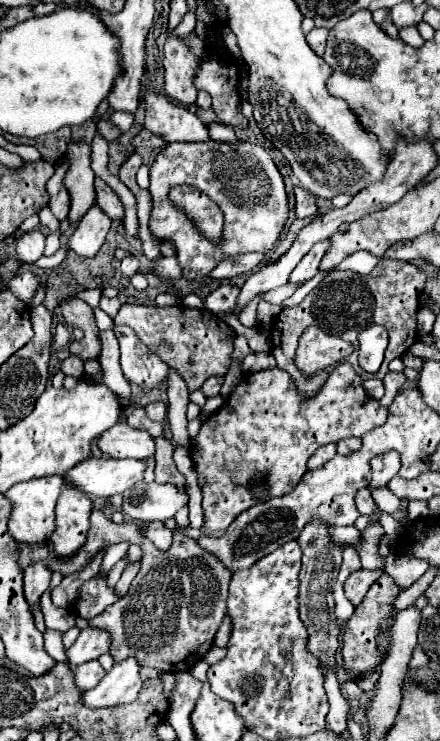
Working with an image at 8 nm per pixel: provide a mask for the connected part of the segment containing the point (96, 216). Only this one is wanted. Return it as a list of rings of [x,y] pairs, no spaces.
[[[90,208],[88,214],[84,214],[84,218],[76,224],[70,240],[68,240],[68,246],[70,250],[74,250],[78,256],[94,256],[100,246],[104,244],[104,238],[110,230],[110,224],[112,220],[100,210],[100,208]]]

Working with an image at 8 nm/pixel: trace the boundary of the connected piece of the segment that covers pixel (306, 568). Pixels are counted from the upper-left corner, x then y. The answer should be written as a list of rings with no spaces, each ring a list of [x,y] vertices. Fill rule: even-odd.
[[[316,520],[312,524],[306,524],[304,530],[298,536],[298,544],[302,548],[302,570],[300,570],[300,594],[298,594],[298,602],[300,602],[300,620],[304,622],[304,626],[308,628],[308,650],[320,660],[320,672],[326,674],[328,670],[338,672],[340,666],[336,662],[336,652],[340,648],[340,626],[334,614],[334,596],[332,596],[332,584],[336,580],[336,568],[340,568],[342,564],[342,550],[340,546],[336,546],[330,540],[328,534],[328,526],[324,524],[316,524]]]

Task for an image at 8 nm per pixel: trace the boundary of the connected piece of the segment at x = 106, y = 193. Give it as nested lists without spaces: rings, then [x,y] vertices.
[[[96,178],[96,200],[98,200],[98,206],[114,220],[124,220],[124,206],[120,202],[120,198],[114,194],[114,190],[102,180],[102,178]]]

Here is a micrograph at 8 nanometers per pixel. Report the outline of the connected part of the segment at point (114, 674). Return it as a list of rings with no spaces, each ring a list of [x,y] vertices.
[[[132,658],[114,664],[114,668],[94,688],[82,692],[82,704],[96,710],[134,702],[142,688],[138,672],[140,664]]]

